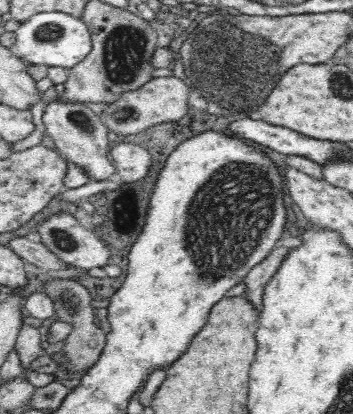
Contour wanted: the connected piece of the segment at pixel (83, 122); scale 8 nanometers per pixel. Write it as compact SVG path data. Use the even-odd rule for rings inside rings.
M57 101L47 104L43 111L42 121L46 132L54 141L58 153L74 163L78 167L85 168L92 181L108 180L116 177L116 170L111 164L109 155L109 139L107 138L107 126L101 122L101 118L93 106L86 107L83 104L71 101Z

